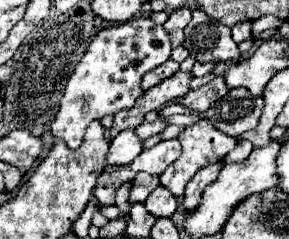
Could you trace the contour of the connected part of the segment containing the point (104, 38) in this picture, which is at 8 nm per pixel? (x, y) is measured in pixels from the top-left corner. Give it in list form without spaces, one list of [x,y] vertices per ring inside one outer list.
[[[133,18],[123,24],[99,30],[85,56],[67,78],[59,112],[51,124],[53,136],[65,140],[69,148],[77,148],[85,136],[89,122],[101,120],[103,116],[115,114],[123,108],[131,108],[143,94],[141,76],[163,64],[169,56],[171,42],[167,30],[149,18]]]

